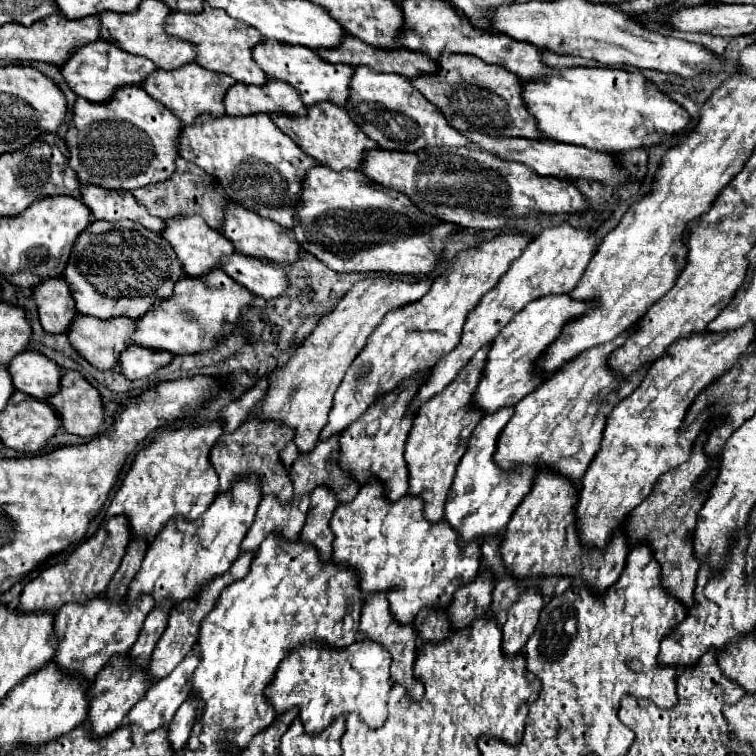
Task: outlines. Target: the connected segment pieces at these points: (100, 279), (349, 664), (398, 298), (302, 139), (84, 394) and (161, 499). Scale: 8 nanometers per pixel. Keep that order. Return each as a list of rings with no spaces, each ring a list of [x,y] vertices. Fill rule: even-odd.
[[[93,221],[75,243],[75,249],[71,253],[71,261],[67,269],[63,271],[65,281],[69,281],[73,299],[77,305],[77,311],[83,315],[91,315],[97,319],[115,319],[115,317],[131,317],[141,319],[151,305],[157,301],[167,301],[173,295],[173,287],[179,279],[185,277],[183,267],[179,265],[179,259],[173,251],[173,247],[157,233],[145,229],[139,223],[133,221]]]
[[[359,641],[347,649],[321,649],[321,645],[303,645],[303,649],[295,649],[295,653],[289,653],[279,663],[275,679],[269,683],[265,697],[273,705],[275,715],[281,715],[291,707],[299,707],[299,719],[305,727],[305,733],[309,735],[319,735],[339,715],[349,713],[359,713],[367,727],[379,729],[385,724],[393,707],[389,697],[393,685],[390,681],[391,661],[391,655],[383,651],[381,645],[375,645],[375,641]]]
[[[367,277],[357,281],[337,303],[337,307],[319,319],[317,327],[303,339],[295,353],[271,373],[259,417],[293,429],[293,443],[297,445],[299,453],[309,453],[317,445],[319,431],[327,423],[327,415],[333,405],[333,393],[337,391],[353,359],[365,347],[367,337],[377,329],[385,313],[421,299],[429,287],[431,281],[405,283],[391,277]]]
[[[311,105],[307,109],[307,117],[271,117],[273,123],[289,135],[307,155],[315,157],[321,165],[343,171],[343,169],[361,169],[365,161],[365,153],[377,149],[377,143],[363,135],[363,131],[355,125],[347,109],[335,109],[335,105]]]
[[[65,371],[61,391],[51,397],[49,403],[61,413],[67,433],[95,437],[103,431],[105,417],[101,393],[79,371]]]
[[[219,419],[213,423],[205,423],[201,427],[183,427],[179,431],[165,429],[161,431],[153,443],[141,449],[115,493],[105,519],[101,521],[101,529],[107,531],[107,521],[117,515],[125,515],[129,523],[129,531],[133,539],[145,539],[151,543],[161,529],[173,519],[183,517],[187,521],[197,521],[213,503],[215,489],[219,481],[209,463],[209,451],[221,437]]]

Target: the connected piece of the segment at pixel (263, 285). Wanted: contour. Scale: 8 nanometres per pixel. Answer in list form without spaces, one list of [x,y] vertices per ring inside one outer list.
[[[235,253],[235,257],[227,257],[227,261],[223,261],[221,269],[253,295],[267,301],[281,297],[289,287],[283,265],[271,265],[271,261],[251,261],[251,257]]]

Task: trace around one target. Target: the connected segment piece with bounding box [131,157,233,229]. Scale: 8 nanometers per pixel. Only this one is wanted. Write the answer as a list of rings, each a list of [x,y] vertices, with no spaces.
[[[179,157],[177,161],[177,169],[171,177],[171,181],[165,181],[163,185],[147,185],[143,189],[135,189],[131,191],[137,201],[141,201],[141,205],[147,207],[147,211],[155,217],[161,219],[173,219],[173,217],[187,217],[187,215],[201,215],[205,219],[205,223],[211,229],[221,229],[223,219],[225,219],[225,209],[231,207],[231,199],[227,197],[223,185],[207,175],[203,169],[199,169],[195,163],[183,161]]]

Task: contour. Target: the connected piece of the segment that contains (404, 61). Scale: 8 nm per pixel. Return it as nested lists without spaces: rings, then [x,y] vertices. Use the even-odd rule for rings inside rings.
[[[347,35],[347,41],[343,41],[339,49],[333,49],[331,53],[319,53],[319,57],[329,63],[345,63],[351,67],[365,65],[375,73],[397,73],[411,81],[419,75],[439,73],[439,65],[429,57],[423,57],[421,53],[411,53],[409,49],[395,49],[387,53],[387,49],[375,49],[373,45],[359,45],[353,41],[359,39]],[[349,45],[353,45],[355,49],[349,49]]]

